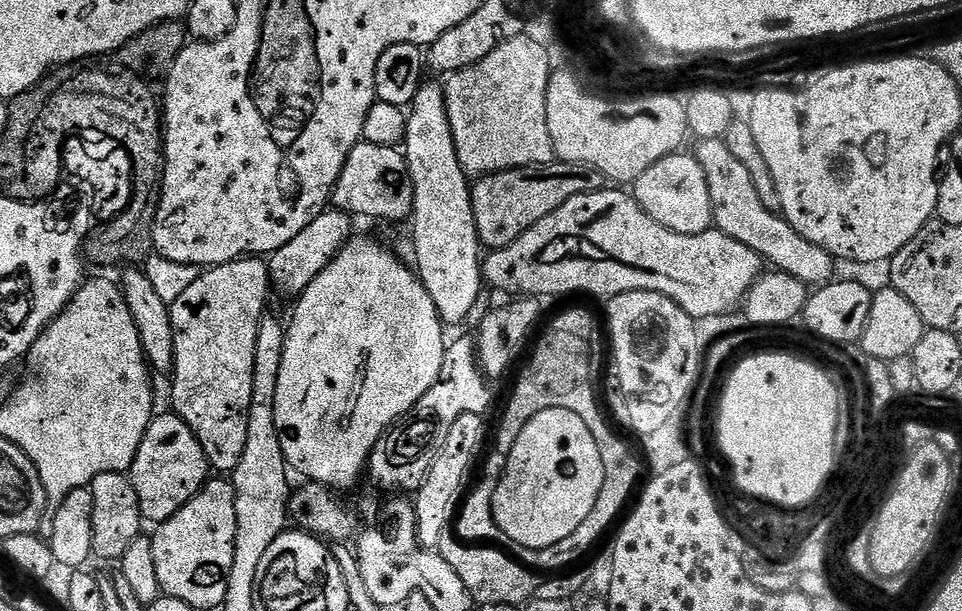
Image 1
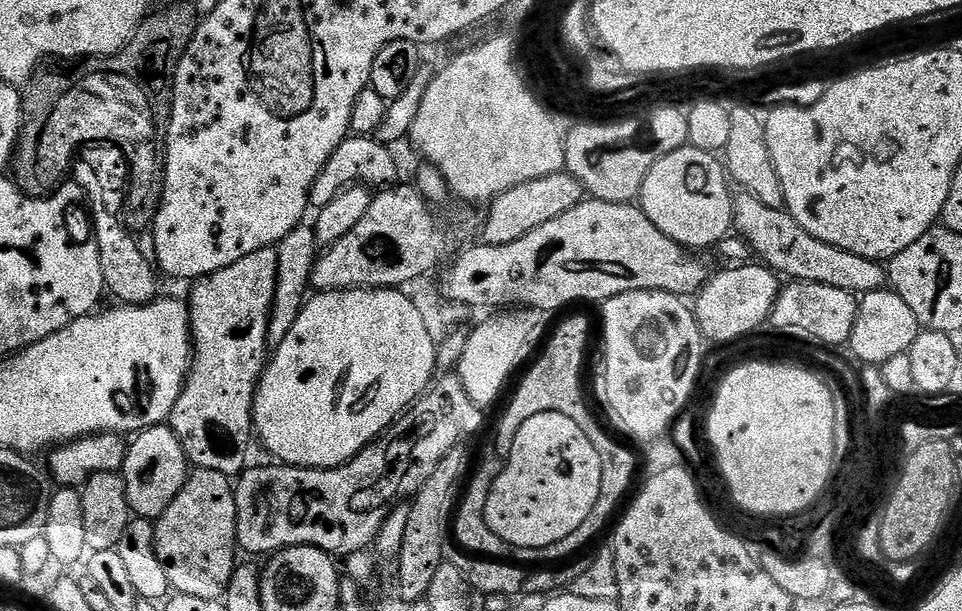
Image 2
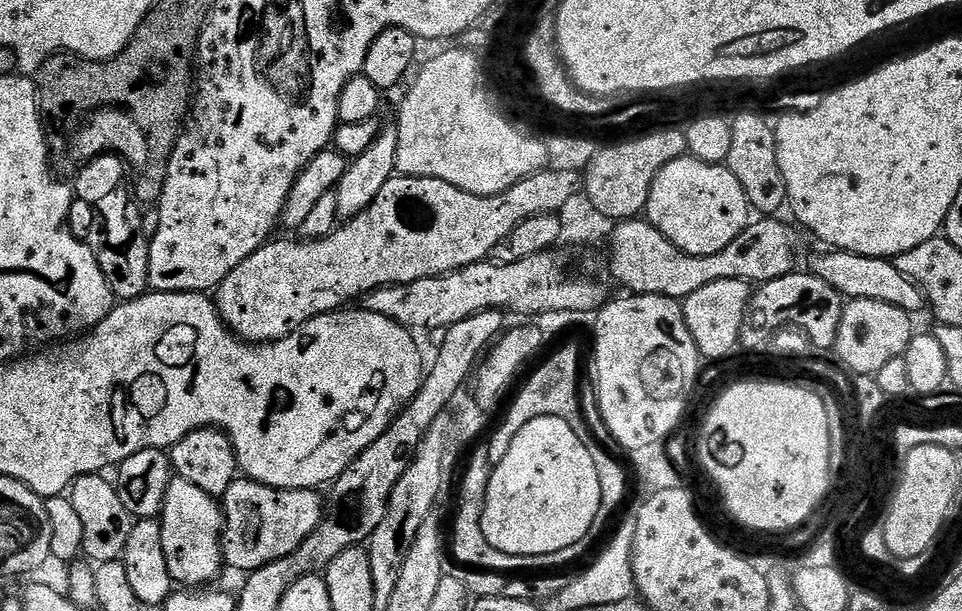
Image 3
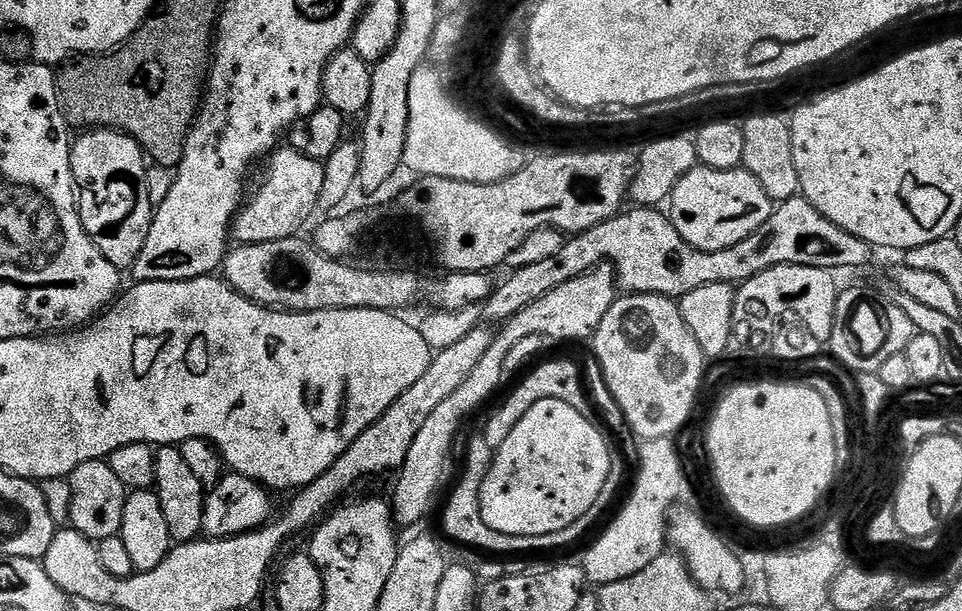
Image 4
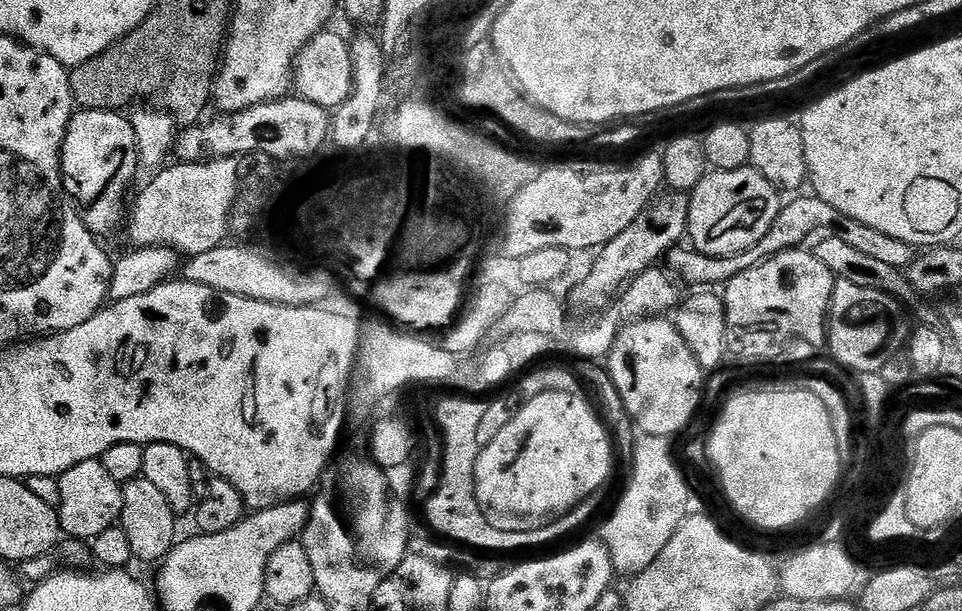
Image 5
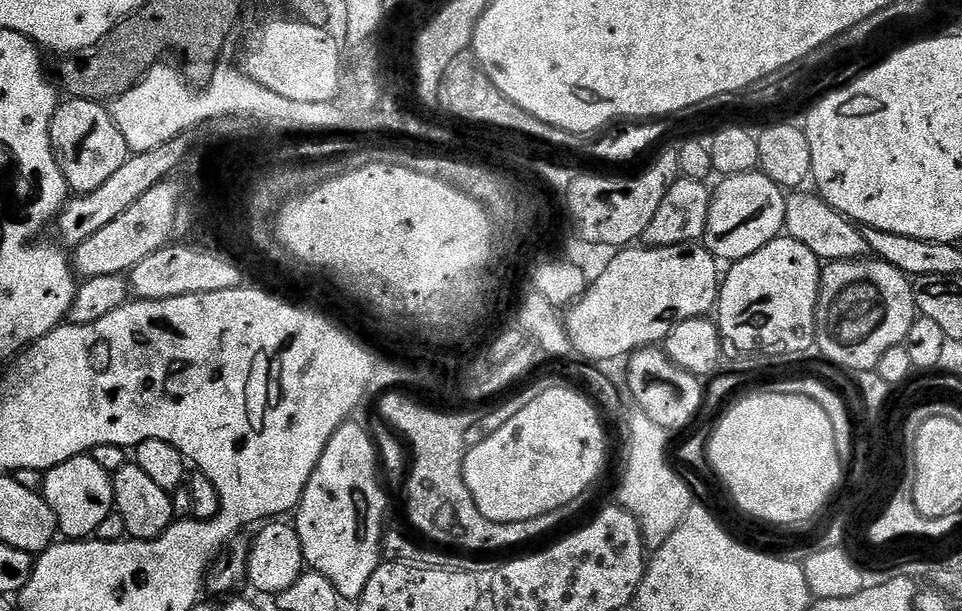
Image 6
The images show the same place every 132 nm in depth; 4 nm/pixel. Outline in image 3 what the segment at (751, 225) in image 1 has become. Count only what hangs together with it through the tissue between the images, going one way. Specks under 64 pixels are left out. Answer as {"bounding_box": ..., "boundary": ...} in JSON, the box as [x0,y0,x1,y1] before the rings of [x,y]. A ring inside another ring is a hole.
{"bounding_box":[815,250,926,314],"boundary":[[[839,250],[825,251],[825,256],[816,260],[815,275],[822,277],[830,286],[834,286],[840,295],[848,300],[860,300],[870,298],[876,301],[890,302],[898,305],[909,314],[917,314],[926,306],[926,296],[912,279],[902,274],[892,260],[866,258],[865,255],[853,252],[841,252]]]}

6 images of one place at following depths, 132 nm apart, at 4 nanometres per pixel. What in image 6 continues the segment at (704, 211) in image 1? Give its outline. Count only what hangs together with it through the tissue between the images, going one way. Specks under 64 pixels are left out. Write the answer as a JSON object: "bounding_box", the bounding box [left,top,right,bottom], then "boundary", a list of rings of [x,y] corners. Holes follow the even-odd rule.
{"bounding_box":[703,170,786,262],"boundary":[[[757,170],[738,174],[737,176],[726,176],[719,181],[720,185],[715,185],[710,202],[710,218],[706,222],[703,243],[709,252],[716,257],[717,261],[735,262],[754,254],[754,250],[762,250],[771,240],[785,231],[784,219],[786,218],[786,192],[770,178],[766,178],[764,173]]]}

